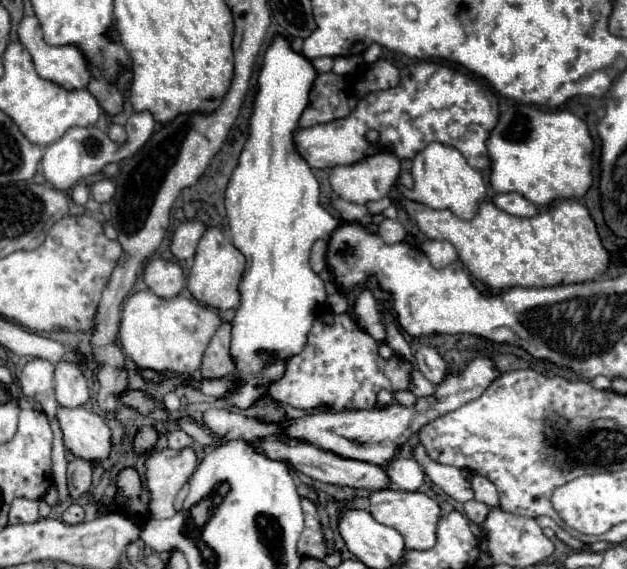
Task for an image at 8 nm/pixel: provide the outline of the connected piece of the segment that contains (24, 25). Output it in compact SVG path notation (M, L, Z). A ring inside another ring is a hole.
M24 16L20 20L20 24L18 24L18 40L20 38L22 38L22 46L30 52L40 78L52 80L52 82L64 86L66 90L86 88L86 84L90 80L90 72L86 70L86 58L82 56L82 52L76 46L48 46L44 42L44 38L42 38L42 28L38 26L36 16Z

